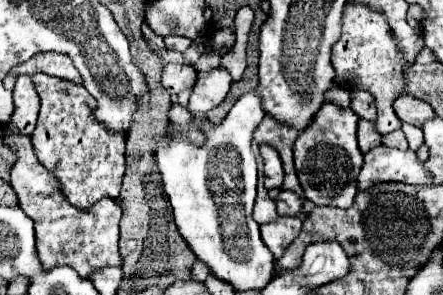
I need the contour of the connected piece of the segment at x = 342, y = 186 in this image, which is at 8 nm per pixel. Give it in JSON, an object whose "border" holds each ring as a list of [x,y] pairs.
{"border":[[[324,103],[310,129],[298,135],[294,143],[294,165],[304,195],[312,203],[340,209],[348,209],[354,203],[358,191],[356,179],[362,167],[362,153],[356,141],[358,119],[360,117],[350,107],[342,109],[336,103]]]}

